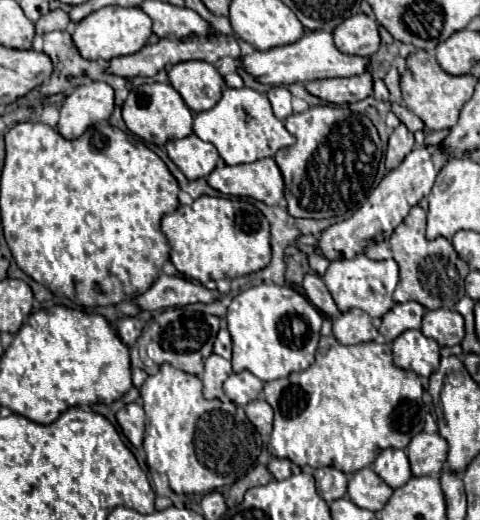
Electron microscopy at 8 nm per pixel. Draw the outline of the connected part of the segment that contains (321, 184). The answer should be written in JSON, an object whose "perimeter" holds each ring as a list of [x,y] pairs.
{"perimeter":[[[322,105],[290,115],[284,125],[296,137],[296,143],[280,149],[274,161],[284,175],[288,213],[292,217],[324,219],[342,217],[358,209],[374,187],[382,159],[382,141],[372,121],[346,107]]]}

